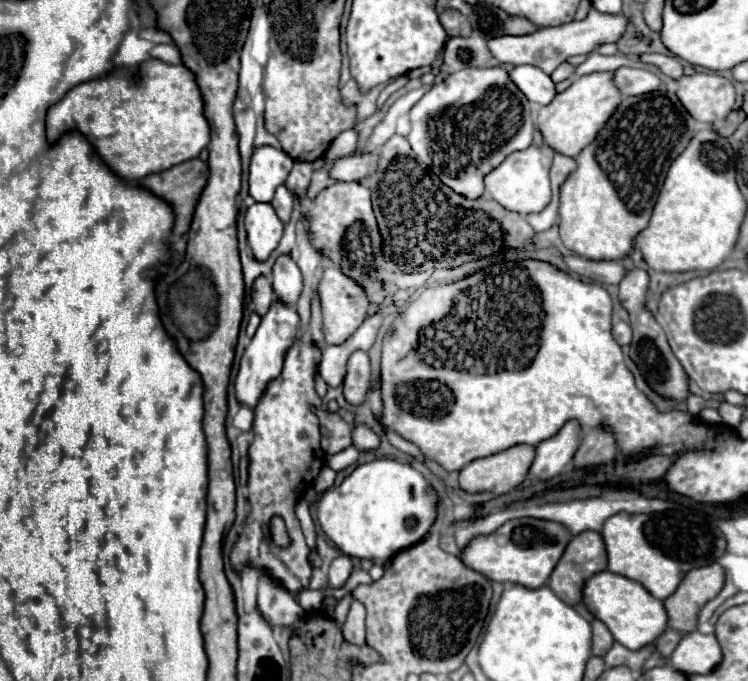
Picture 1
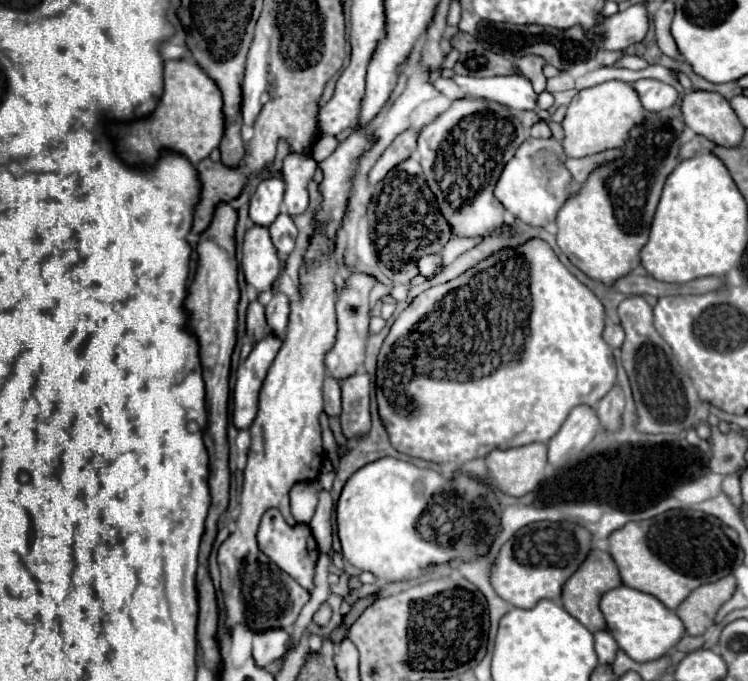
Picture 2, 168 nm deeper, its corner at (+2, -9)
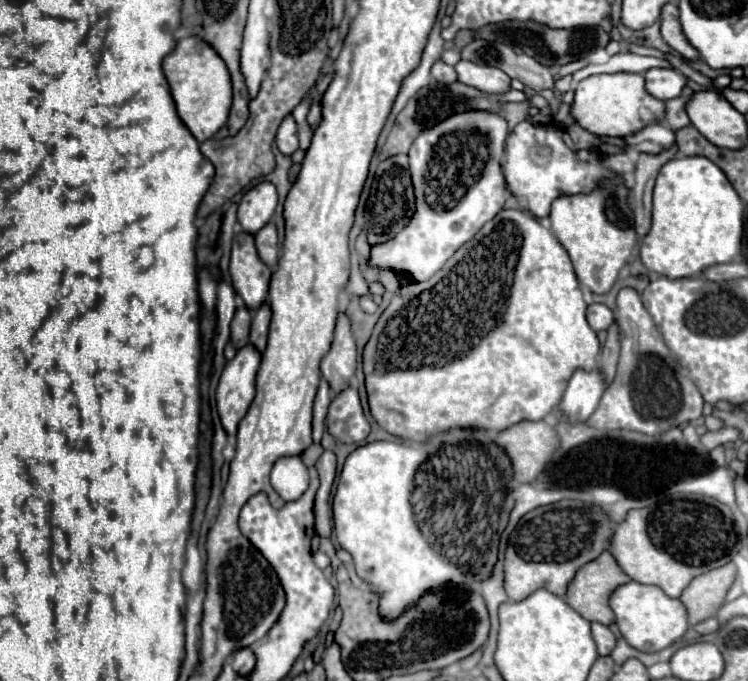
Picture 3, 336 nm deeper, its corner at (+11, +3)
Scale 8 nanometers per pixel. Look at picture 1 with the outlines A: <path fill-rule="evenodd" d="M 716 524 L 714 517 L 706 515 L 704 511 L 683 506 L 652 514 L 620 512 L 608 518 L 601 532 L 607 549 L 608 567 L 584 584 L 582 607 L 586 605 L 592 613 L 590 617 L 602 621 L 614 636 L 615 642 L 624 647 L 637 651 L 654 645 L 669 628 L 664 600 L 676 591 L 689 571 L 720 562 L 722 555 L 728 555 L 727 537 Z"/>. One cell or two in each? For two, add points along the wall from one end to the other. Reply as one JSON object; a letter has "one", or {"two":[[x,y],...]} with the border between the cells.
{"A":{"two":[[606,570],[637,580],[651,594],[663,600]]}}

